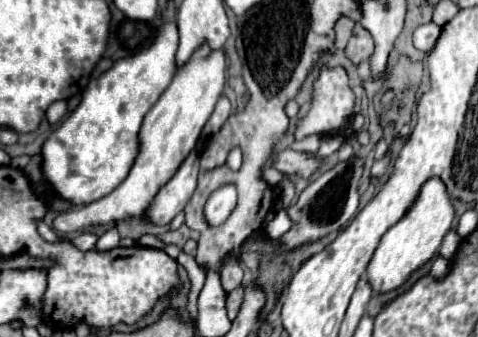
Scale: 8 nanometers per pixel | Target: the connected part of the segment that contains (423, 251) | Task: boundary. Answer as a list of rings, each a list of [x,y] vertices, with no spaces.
[[[429,179],[421,187],[419,199],[409,209],[409,213],[383,235],[383,239],[367,267],[367,275],[365,275],[369,279],[369,285],[373,287],[373,291],[389,293],[393,289],[399,289],[403,283],[407,283],[407,279],[419,267],[423,267],[427,261],[431,261],[435,257],[435,253],[441,247],[443,237],[451,229],[451,223],[453,223],[453,205],[451,205],[449,193],[447,193],[445,185],[441,183],[441,179]]]

